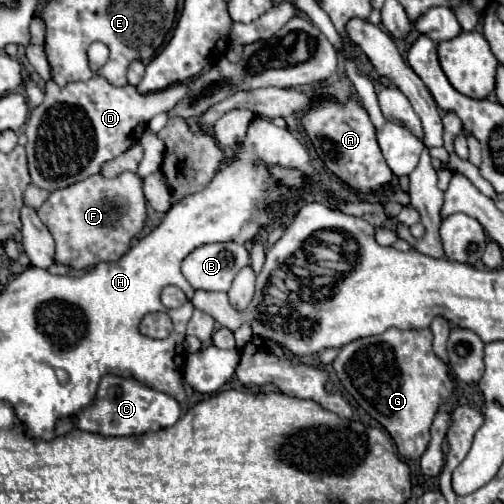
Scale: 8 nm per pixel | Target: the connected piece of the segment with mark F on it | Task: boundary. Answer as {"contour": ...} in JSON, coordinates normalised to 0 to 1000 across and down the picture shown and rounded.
{"contour":[[[254,337],[230,353],[187,345],[135,373],[107,377],[75,413],[75,429],[111,476],[111,520],[147,536],[167,536],[194,520],[226,520],[286,452],[290,397],[282,385],[282,353]]]}

